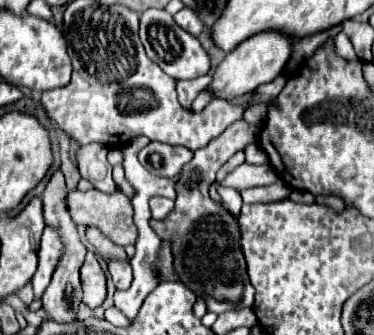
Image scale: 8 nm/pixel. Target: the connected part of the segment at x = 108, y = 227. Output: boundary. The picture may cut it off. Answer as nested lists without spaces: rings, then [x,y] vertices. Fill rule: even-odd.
[[[72,190],[66,196],[66,208],[76,226],[80,226],[80,224],[94,226],[102,232],[104,238],[108,238],[110,242],[114,242],[118,246],[136,244],[136,240],[138,240],[138,228],[134,224],[134,210],[132,210],[132,204],[126,198],[126,194],[122,194],[122,192],[104,194],[98,190],[88,190],[88,192]]]

